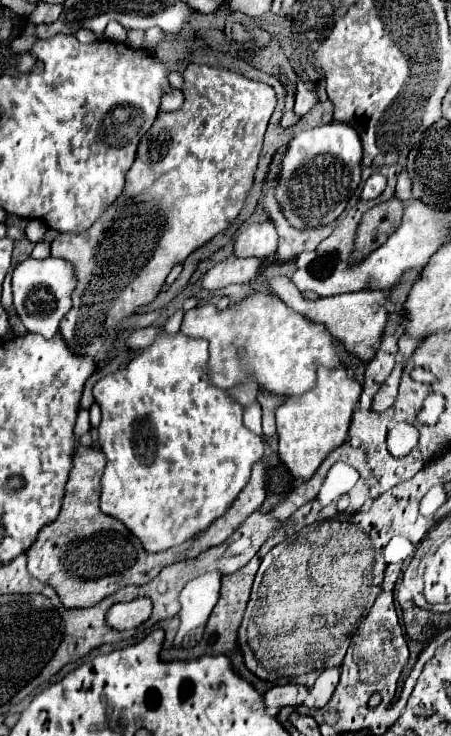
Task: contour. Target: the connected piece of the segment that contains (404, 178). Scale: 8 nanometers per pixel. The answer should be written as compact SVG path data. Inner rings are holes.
M406 171L400 173L398 177L398 185L396 185L396 195L400 201L408 201L412 197L412 179Z

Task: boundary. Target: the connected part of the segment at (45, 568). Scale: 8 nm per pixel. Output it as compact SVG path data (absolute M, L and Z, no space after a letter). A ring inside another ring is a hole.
M78 445L74 451L74 467L70 471L68 483L66 483L66 495L62 501L62 511L58 515L58 521L54 521L52 525L44 527L38 533L36 543L26 551L28 555L28 571L32 577L36 577L40 583L46 583L50 587L56 589L60 601L64 607L90 607L100 603L104 597L116 593L118 589L126 587L126 585L144 585L148 581L152 581L166 565L182 561L182 559L190 559L196 557L198 553L214 547L214 545L222 545L264 501L266 493L264 493L264 477L266 477L266 461L260 459L258 463L254 463L252 467L252 477L248 481L248 485L240 491L240 497L236 497L236 501L232 503L232 509L228 509L228 513L216 521L216 525L210 525L204 533L198 533L196 537L192 537L192 541L184 541L184 545L176 545L176 549L168 549L168 551L160 551L160 553L144 553L140 541L114 517L108 517L100 511L98 505L98 497L100 497L100 473L104 471L104 455L100 453L98 447L82 447Z

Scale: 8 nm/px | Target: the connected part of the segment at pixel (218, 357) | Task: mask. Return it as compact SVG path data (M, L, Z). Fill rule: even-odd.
M254 293L252 297L244 299L240 305L228 307L224 311L216 311L214 305L200 305L184 315L180 331L186 333L188 337L200 337L210 343L210 381L224 389L230 389L236 383L242 383L252 373L262 389L292 397L292 395L300 395L308 391L314 385L314 371L318 365L336 367L342 361L342 357L338 355L333 344L334 338L328 333L325 325L308 321L306 317L292 311L290 307L284 307L284 305L274 307L272 293ZM238 349L246 351L244 361L238 359Z

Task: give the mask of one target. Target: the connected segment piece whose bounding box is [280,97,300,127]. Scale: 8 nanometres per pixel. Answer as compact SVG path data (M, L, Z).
M288 97L288 101L286 101L286 107L284 107L284 115L282 115L282 121L280 121L280 125L282 127L292 127L292 125L296 125L298 123L298 115L292 111L292 105L294 105L294 99L292 97Z

